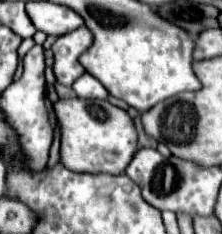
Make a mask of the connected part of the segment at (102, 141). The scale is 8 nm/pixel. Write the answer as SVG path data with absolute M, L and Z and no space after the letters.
M74 97L58 99L54 111L60 125L60 163L66 169L108 175L124 173L136 151L136 129L124 109L118 109L108 101Z

